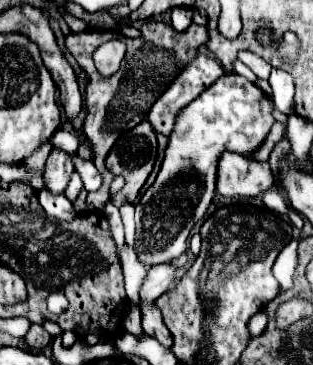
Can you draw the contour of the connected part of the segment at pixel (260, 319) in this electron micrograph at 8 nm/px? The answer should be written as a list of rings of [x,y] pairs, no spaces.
[[[258,312],[258,314],[250,320],[250,324],[248,324],[248,332],[250,332],[250,336],[252,336],[252,338],[260,336],[260,334],[266,330],[266,324],[268,324],[266,312]]]

